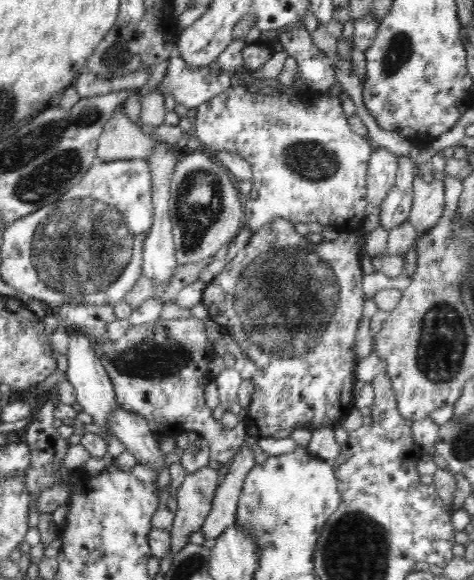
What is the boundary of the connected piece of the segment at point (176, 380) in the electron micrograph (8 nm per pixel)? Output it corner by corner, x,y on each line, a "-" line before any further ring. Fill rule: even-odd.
192,316
189,318
162,320
161,317
159,317
158,319
146,322
145,324
140,324
139,326
129,327
127,332
119,340
108,340
105,338
102,341
96,342
93,344
93,349
95,349
95,355
97,355
99,360
101,360
101,363
103,363
103,366
113,383
117,406
133,411
141,415
141,417
145,417
150,429
161,436
177,436
182,432
196,432
203,440
206,440
209,445
210,461
208,466
214,468
215,470
219,470
219,468
225,466
227,462
231,462
233,458
235,458
235,455
240,451
240,447
244,444
243,439
246,436
246,426
244,420
242,420
234,428
225,429
221,424
221,420
213,418
213,413
207,407
205,402
205,388
207,388
207,384
209,384
208,380
210,372
209,360
207,360
205,356
207,356
207,348
209,348
209,345
211,344
205,335
205,324
201,319
197,319
197,317

